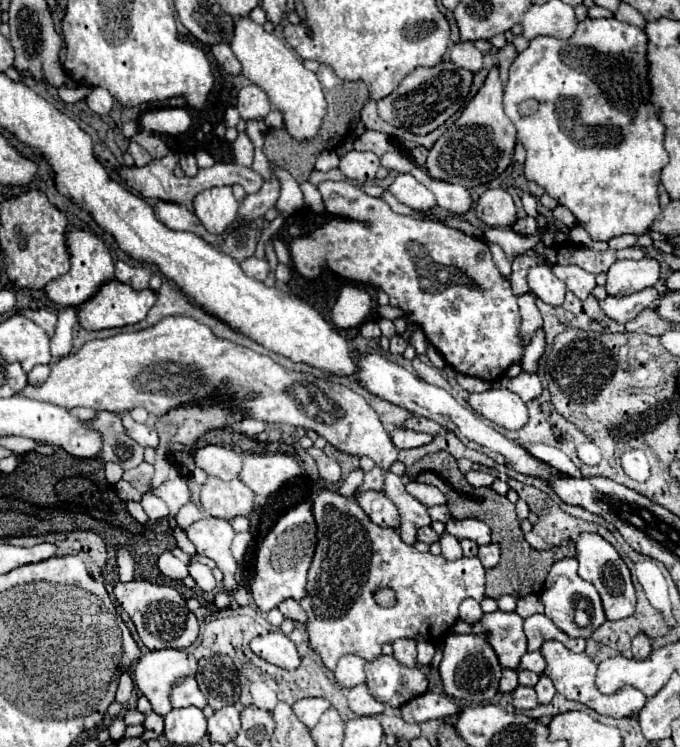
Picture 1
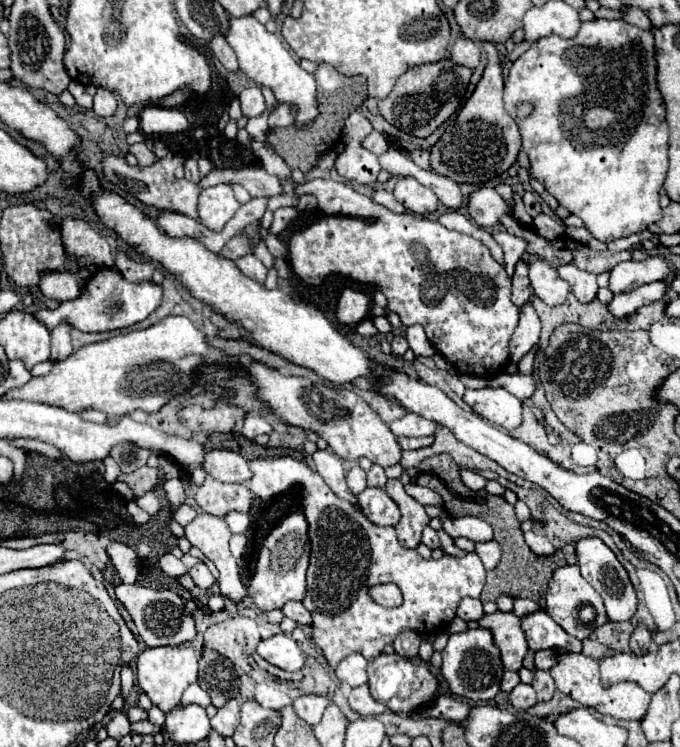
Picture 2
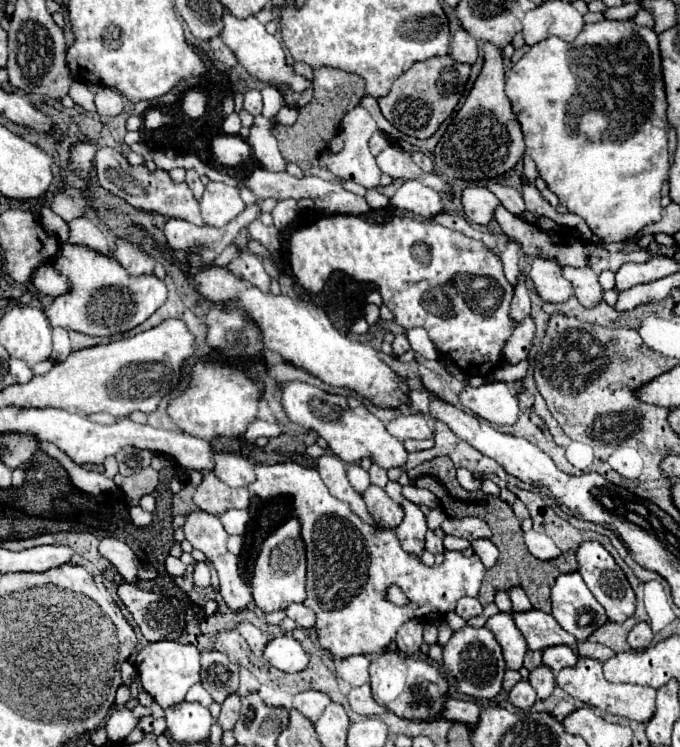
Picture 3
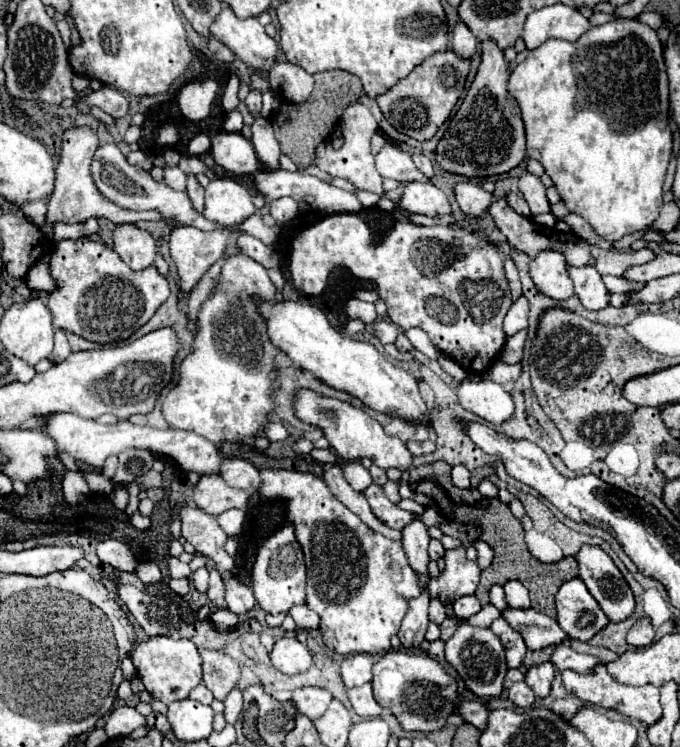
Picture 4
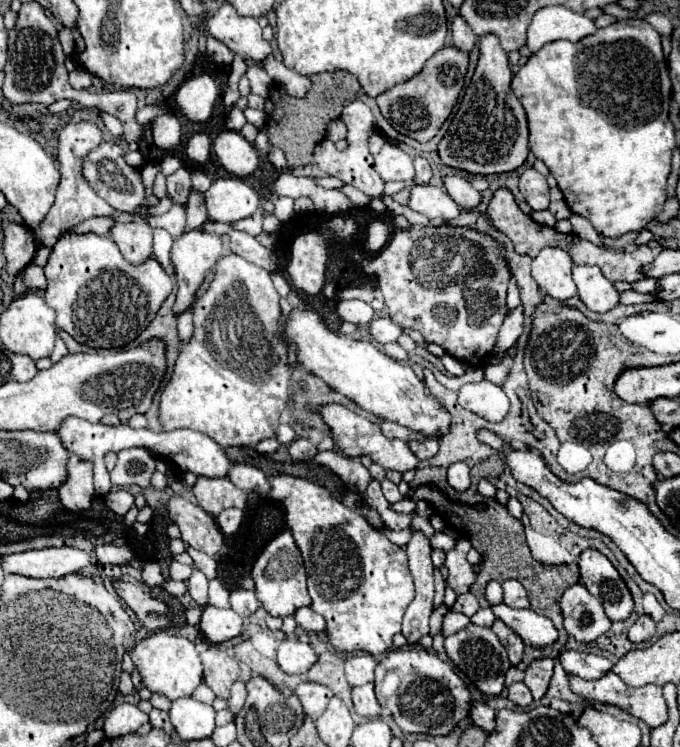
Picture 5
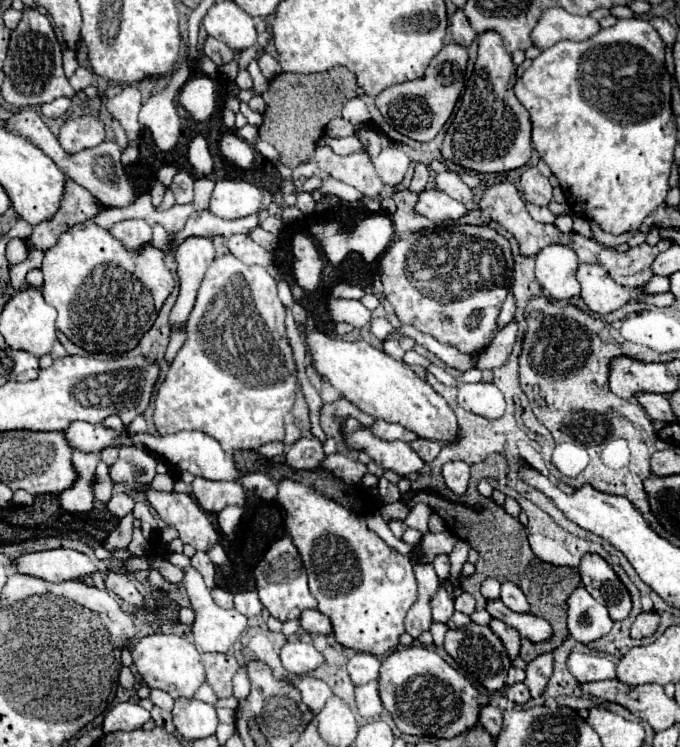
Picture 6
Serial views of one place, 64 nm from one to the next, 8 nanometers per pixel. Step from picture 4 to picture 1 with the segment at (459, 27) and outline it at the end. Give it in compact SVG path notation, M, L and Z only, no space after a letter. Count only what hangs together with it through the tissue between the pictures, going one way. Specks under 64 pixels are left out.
M458 42L452 46L450 50L450 60L460 66L466 68L470 72L478 72L482 68L482 52L474 46L474 42Z

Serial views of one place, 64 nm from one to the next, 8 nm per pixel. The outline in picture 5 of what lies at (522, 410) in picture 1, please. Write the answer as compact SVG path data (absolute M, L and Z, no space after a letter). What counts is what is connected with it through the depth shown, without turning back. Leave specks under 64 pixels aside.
M482 380L478 384L464 384L458 390L458 402L462 408L490 422L500 422L510 408L510 402L502 388L492 384L490 380Z

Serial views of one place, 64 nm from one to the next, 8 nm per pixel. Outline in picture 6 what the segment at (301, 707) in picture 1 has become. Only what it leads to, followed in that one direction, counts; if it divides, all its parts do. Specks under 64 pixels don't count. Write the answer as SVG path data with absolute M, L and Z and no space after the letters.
M304 676L298 684L298 690L302 694L302 700L304 704L314 712L318 714L320 708L324 708L326 704L326 698L332 694L330 686L324 682L324 680L318 680L318 678L312 678L312 676Z

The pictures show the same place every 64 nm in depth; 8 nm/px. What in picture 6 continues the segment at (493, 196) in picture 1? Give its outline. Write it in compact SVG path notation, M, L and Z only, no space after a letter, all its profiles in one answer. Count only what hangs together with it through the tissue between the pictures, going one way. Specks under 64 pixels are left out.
M442 172L442 174L436 174L434 178L436 182L436 188L446 192L448 196L460 200L460 202L472 202L472 190L458 178L458 174L454 172Z

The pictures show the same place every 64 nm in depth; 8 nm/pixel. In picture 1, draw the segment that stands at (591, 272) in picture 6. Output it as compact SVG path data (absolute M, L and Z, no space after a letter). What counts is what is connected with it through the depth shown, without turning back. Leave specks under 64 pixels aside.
M552 266L552 272L568 286L568 290L572 290L580 300L586 300L592 290L596 288L596 276L590 272L584 272L578 266Z

